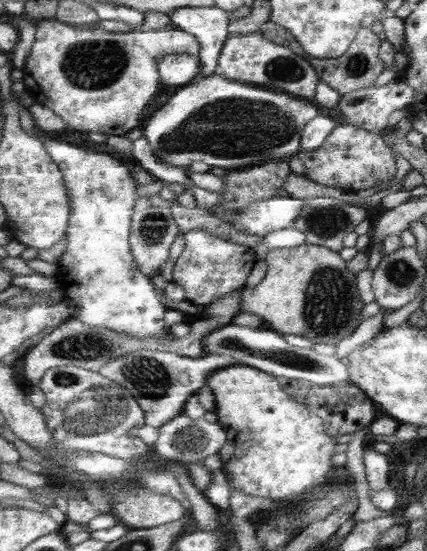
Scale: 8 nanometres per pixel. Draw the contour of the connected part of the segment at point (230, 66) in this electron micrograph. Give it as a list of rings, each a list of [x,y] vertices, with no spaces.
[[[262,32],[249,35],[230,34],[223,48],[218,70],[226,79],[247,84],[255,84],[275,92],[285,92],[291,97],[317,102],[321,75],[311,62],[293,53],[286,45],[266,38]]]

